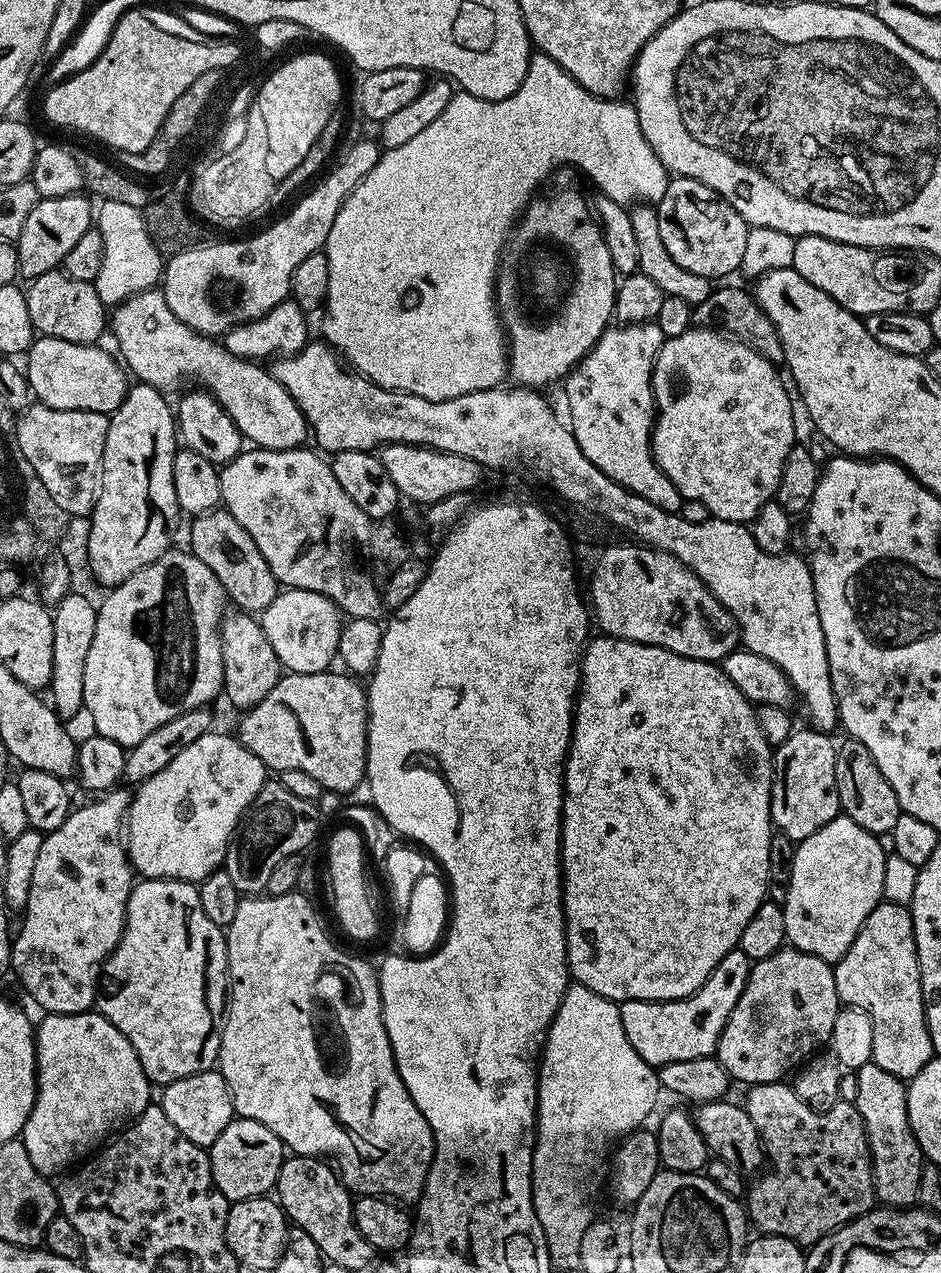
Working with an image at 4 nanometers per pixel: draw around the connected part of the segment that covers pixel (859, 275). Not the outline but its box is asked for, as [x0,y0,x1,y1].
[810,240,920,318]

